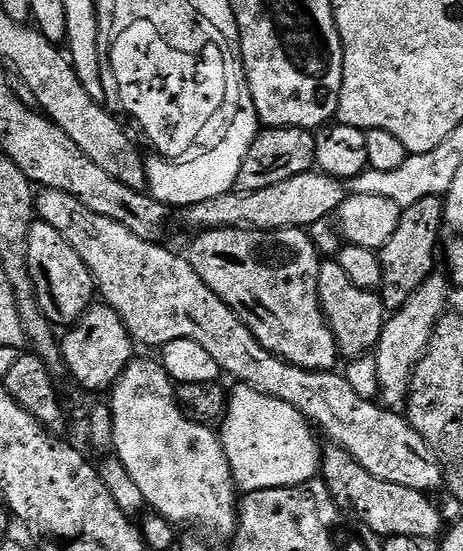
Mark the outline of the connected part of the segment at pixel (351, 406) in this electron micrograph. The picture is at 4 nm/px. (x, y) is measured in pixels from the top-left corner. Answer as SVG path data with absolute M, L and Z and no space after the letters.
M45 187L36 195L36 214L43 222L54 225L54 229L58 229L58 233L62 233L65 241L72 246L74 253L82 257L86 269L90 269L92 280L96 283L99 298L120 314L120 320L137 344L145 343L148 347L162 349L170 341L198 341L198 345L202 345L202 349L206 349L206 353L210 353L210 357L218 361L225 376L233 375L240 379L236 381L241 384L258 389L270 397L278 397L278 401L286 401L286 405L294 405L294 409L298 409L298 413L302 413L313 428L319 429L322 435L324 430L329 444L346 449L346 453L350 453L350 457L354 457L354 461L358 461L358 465L362 465L366 473L382 481L390 481L390 485L406 485L406 489L418 489L425 493L432 493L439 483L441 486L445 482L440 460L403 414L379 402L360 397L350 381L343 374L336 375L335 370L307 371L295 367L293 363L285 363L280 356L270 353L257 341L254 333L246 329L246 325L232 312L230 305L226 305L226 301L222 301L222 297L218 297L218 293L214 293L210 285L206 285L206 281L202 281L202 277L194 273L183 254L175 255L170 248L160 243L142 241L142 237L130 233L126 225L118 225L118 221L110 221L110 217L94 213L94 209L86 209L86 205L78 201L78 197L58 189Z

